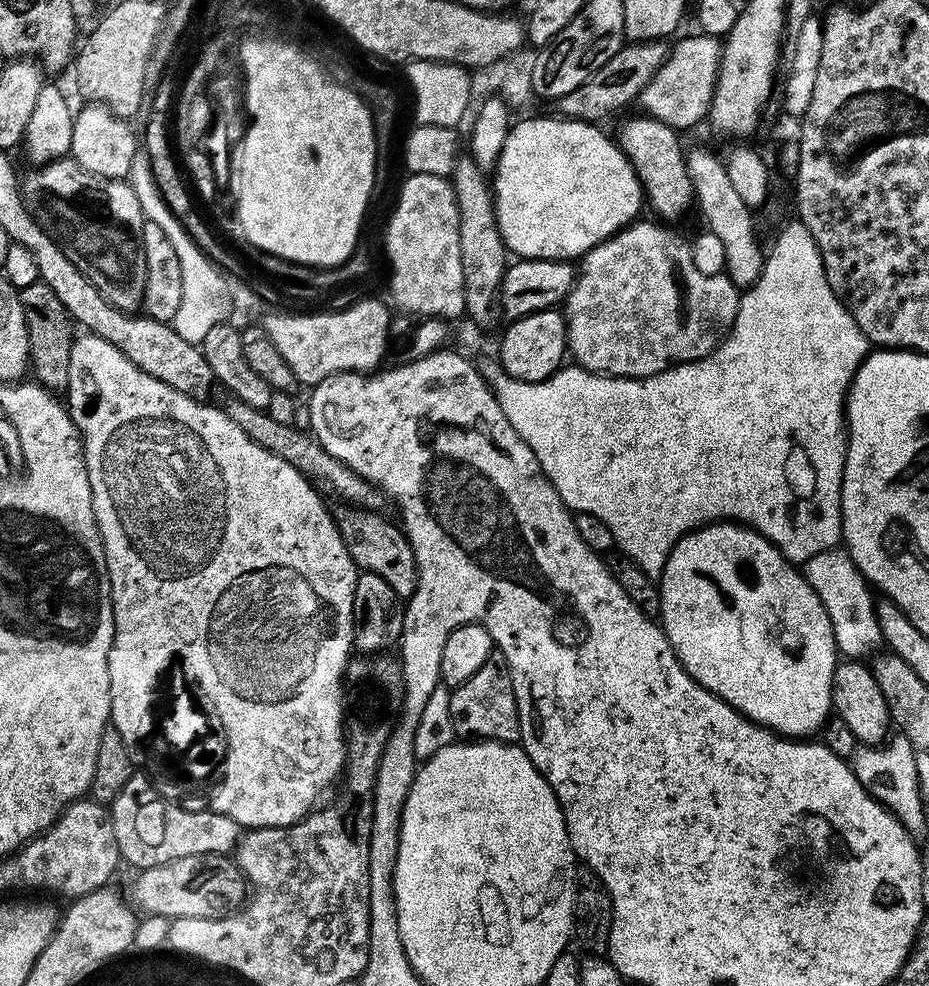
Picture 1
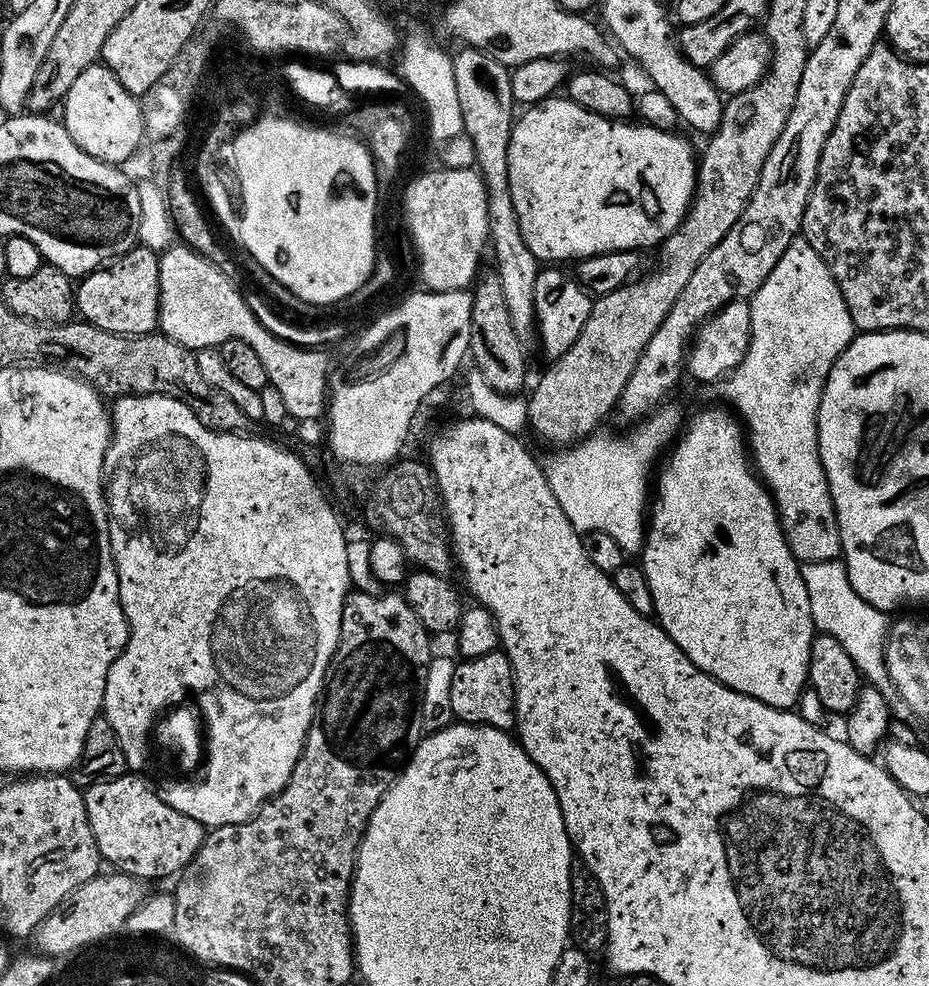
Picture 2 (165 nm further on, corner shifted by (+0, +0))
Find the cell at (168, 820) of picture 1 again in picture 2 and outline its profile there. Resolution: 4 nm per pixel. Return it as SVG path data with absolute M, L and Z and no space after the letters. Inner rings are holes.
M125 774L106 782L94 782L83 793L86 818L90 818L90 830L94 830L101 861L112 864L108 866L117 872L137 876L145 882L163 876L175 877L202 846L206 835L204 825L186 818L186 814L178 814L174 806L166 806L143 775Z

